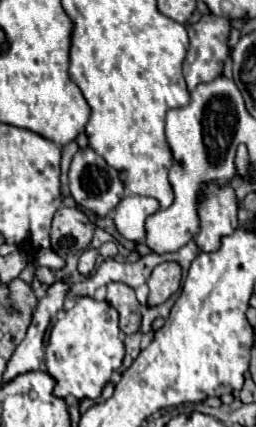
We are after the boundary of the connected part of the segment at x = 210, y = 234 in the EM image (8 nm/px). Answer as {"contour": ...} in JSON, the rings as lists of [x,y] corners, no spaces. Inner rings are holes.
{"contour":[[[209,185],[199,199],[201,233],[195,237],[199,251],[213,253],[221,239],[237,229],[237,197],[231,185]]]}

